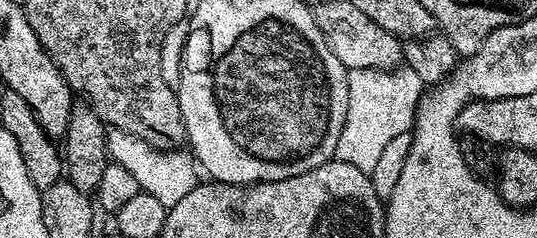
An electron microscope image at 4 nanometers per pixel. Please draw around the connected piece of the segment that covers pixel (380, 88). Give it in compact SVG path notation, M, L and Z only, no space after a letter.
M408 67L389 69L353 69L347 74L349 107L341 139L335 148L335 157L353 163L368 175L377 167L382 149L396 135L408 132L414 126L415 113L425 92L421 76Z

